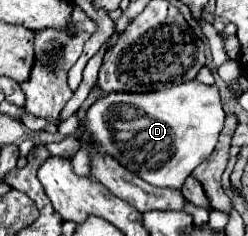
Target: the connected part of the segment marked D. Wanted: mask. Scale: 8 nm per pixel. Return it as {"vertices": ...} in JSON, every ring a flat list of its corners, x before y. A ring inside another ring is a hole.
{"vertices":[[197,80,191,82,181,82,175,86,169,86,165,90,155,90,155,92,111,92,111,96,103,96,95,100,83,118,83,132,91,136,95,142,101,144,101,148,117,158,129,172,135,172,139,178,147,180,153,186,163,186,163,188,181,188,185,178,197,168,205,158,211,156,217,136,223,128,225,122,225,112,219,100,219,90,217,86,207,86]]}

